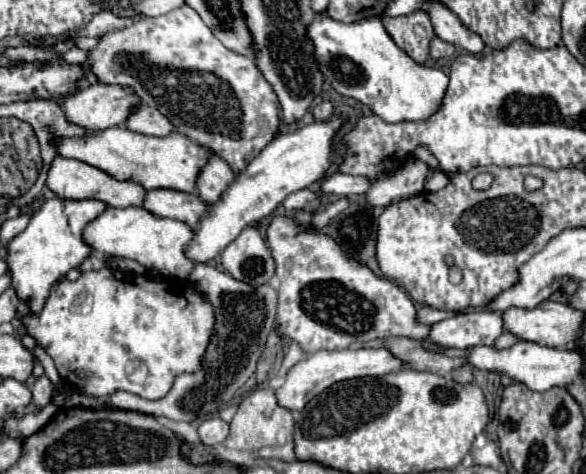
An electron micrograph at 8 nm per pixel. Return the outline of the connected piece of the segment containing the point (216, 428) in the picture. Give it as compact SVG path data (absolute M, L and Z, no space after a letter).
M209 418L199 426L199 436L207 446L225 442L225 438L229 436L229 424L221 418Z

